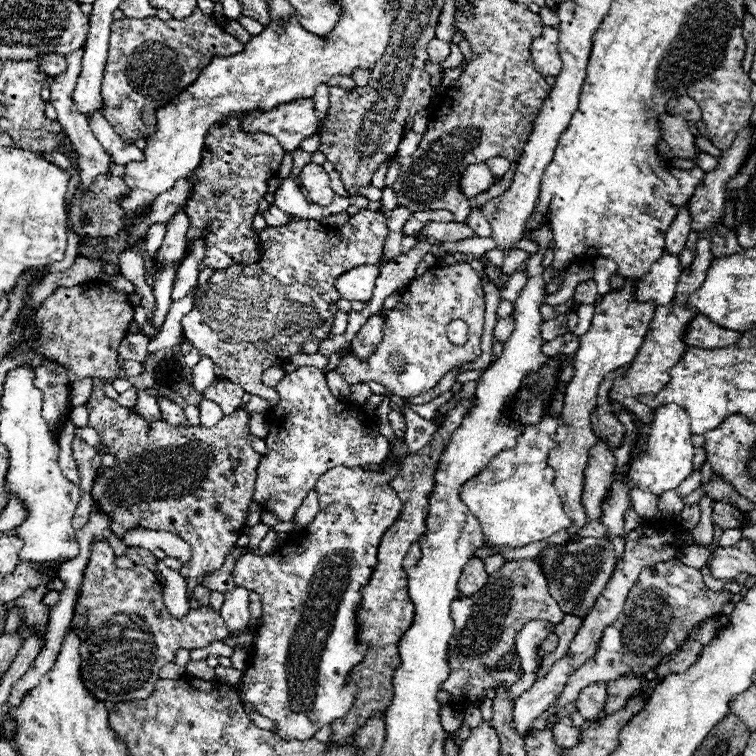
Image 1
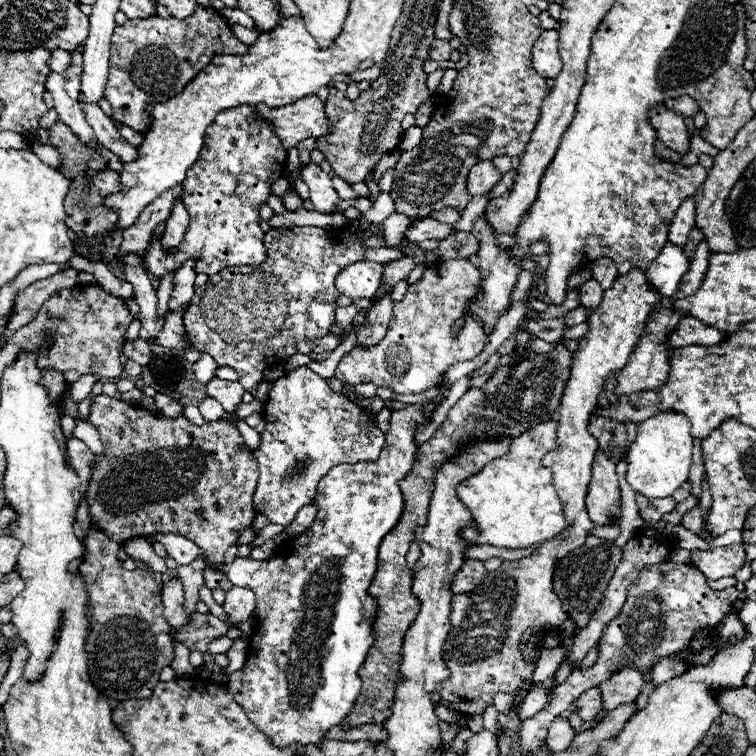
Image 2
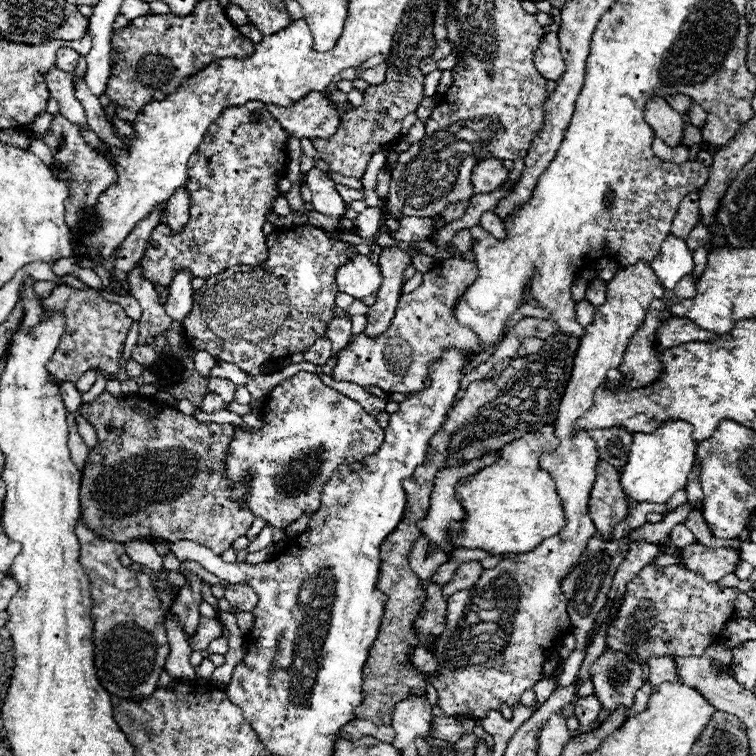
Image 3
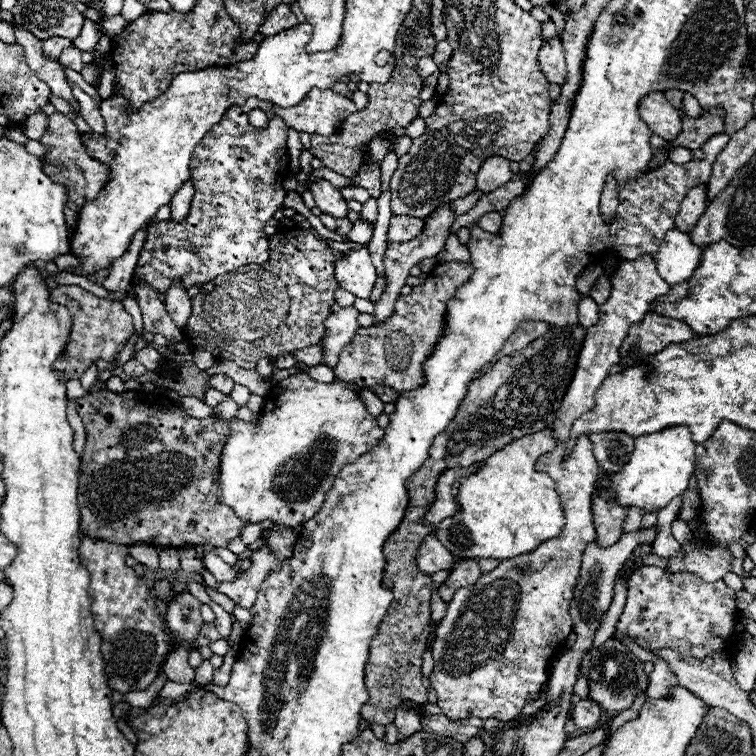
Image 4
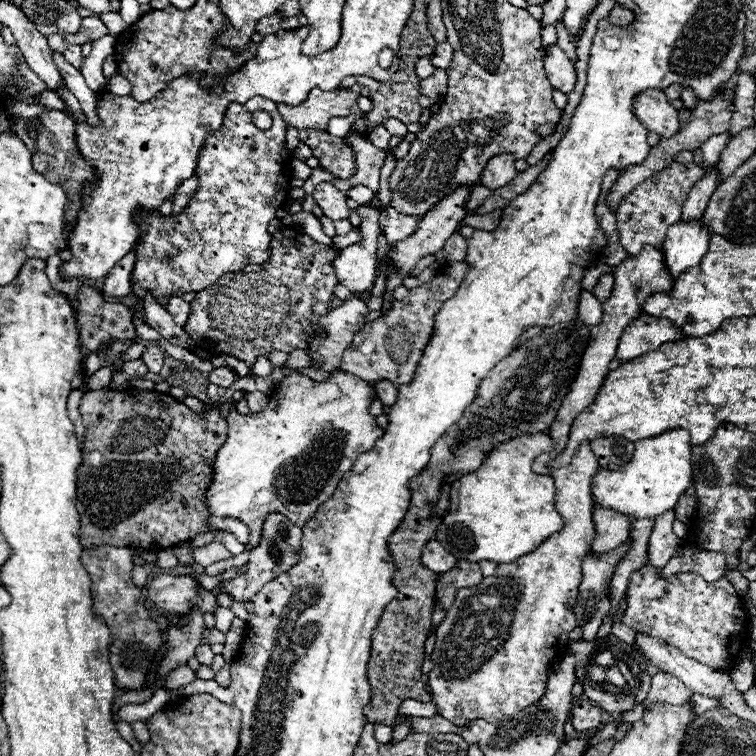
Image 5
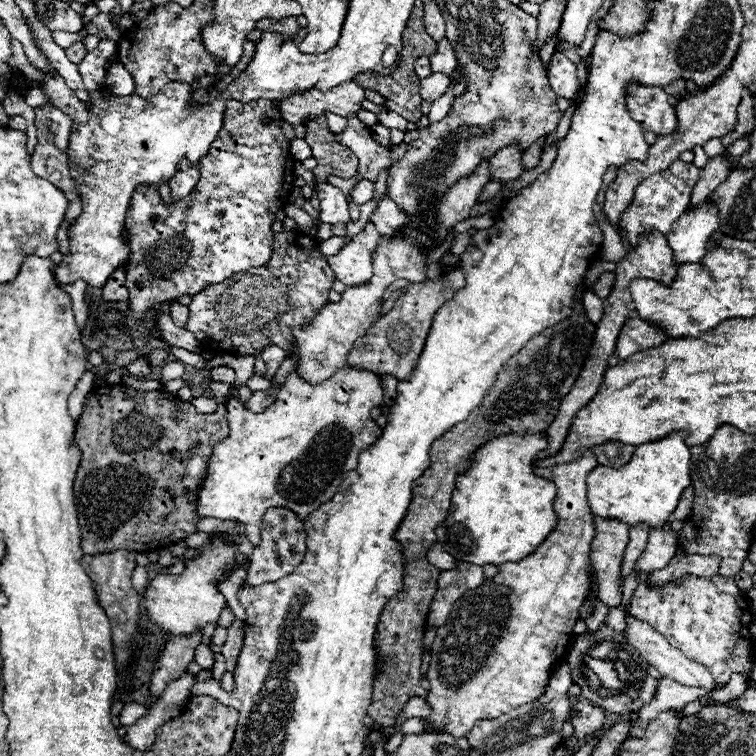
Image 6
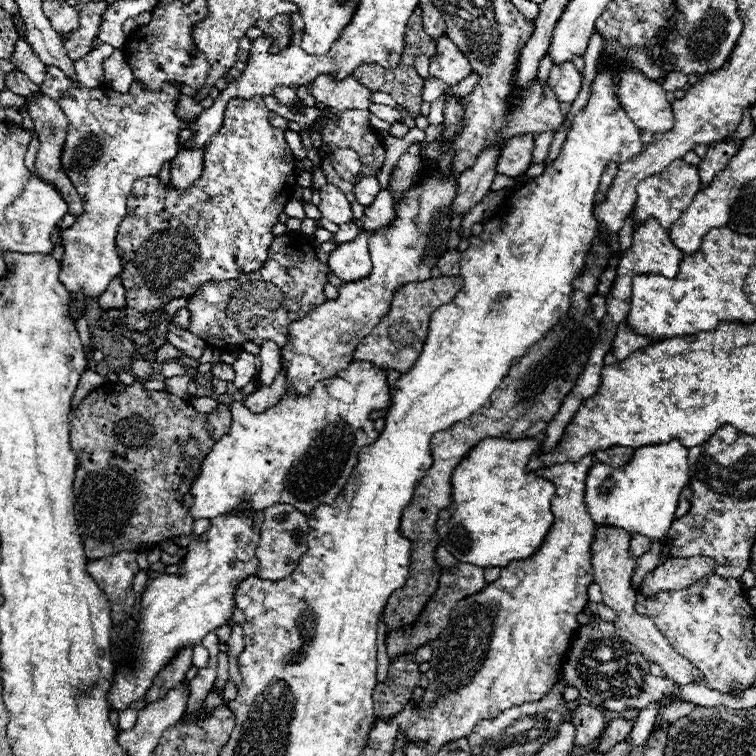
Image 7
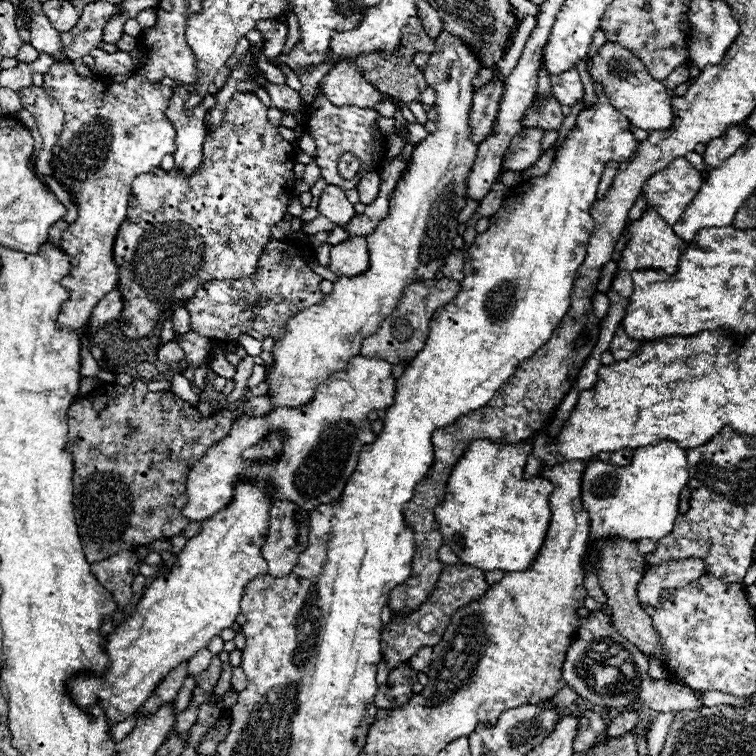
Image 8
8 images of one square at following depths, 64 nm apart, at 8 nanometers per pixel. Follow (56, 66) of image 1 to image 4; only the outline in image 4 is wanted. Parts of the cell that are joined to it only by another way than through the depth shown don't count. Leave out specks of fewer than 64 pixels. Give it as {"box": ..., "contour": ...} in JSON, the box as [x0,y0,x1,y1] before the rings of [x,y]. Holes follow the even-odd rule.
{"box":[60,48,82,72],"contour":[[[66,48],[60,54],[60,64],[64,68],[72,68],[74,72],[80,72],[82,70],[82,52],[78,48]]]}

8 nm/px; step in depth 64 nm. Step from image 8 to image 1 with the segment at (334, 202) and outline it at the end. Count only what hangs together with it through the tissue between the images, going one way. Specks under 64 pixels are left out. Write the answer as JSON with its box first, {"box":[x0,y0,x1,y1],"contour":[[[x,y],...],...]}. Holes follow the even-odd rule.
{"box":[300,162,336,206],"contour":[[[310,162],[302,168],[300,172],[300,182],[306,190],[306,196],[314,202],[314,204],[320,204],[320,206],[328,206],[332,204],[332,200],[336,198],[334,190],[330,188],[330,178],[328,174],[324,172],[322,166]]]}

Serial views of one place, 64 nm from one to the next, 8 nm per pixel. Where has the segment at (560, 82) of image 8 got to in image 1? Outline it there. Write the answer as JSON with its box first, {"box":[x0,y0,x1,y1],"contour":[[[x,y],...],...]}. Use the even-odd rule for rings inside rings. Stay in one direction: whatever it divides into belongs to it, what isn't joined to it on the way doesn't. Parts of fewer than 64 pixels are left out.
{"box":[532,26,562,76],"contour":[[[544,26],[542,36],[532,42],[532,58],[534,66],[542,76],[556,76],[562,70],[562,60],[558,54],[558,30],[552,26]]]}

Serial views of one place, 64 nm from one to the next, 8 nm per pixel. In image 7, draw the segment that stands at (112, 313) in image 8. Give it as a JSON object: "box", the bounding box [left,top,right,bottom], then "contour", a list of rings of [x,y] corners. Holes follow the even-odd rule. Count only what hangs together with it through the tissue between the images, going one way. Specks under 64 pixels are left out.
{"box":[100,276,126,310],"contour":[[[116,276],[116,280],[112,280],[110,288],[100,296],[100,308],[108,310],[108,308],[124,308],[126,304],[126,288],[122,286],[120,276]]]}

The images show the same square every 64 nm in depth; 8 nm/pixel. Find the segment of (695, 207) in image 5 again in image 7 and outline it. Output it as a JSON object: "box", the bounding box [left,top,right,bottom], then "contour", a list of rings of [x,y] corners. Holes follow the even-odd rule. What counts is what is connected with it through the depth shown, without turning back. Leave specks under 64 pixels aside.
{"box":[698,140,740,190],"contour":[[[740,140],[734,142],[716,142],[714,148],[708,148],[704,160],[700,162],[698,170],[700,170],[700,180],[702,180],[702,190],[708,188],[712,184],[712,180],[718,176],[718,172],[722,172],[730,158],[738,152]]]}

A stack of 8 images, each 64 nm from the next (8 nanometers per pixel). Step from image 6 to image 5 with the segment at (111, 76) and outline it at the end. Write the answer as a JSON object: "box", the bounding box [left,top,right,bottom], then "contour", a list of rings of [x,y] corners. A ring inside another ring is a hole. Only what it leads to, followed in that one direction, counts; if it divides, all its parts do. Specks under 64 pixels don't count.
{"box":[108,72,130,96],"contour":[[[116,72],[108,80],[108,90],[116,96],[126,96],[126,94],[130,94],[130,82],[126,82],[126,78],[120,72]]]}

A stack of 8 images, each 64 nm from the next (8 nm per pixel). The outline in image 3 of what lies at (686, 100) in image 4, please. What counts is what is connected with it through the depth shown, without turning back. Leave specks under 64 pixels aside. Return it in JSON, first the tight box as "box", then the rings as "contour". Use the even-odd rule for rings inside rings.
{"box":[687,101,706,127],"contour":[[[692,101],[691,110],[688,111],[687,115],[691,123],[697,127],[702,127],[706,122],[706,112],[694,101]]]}

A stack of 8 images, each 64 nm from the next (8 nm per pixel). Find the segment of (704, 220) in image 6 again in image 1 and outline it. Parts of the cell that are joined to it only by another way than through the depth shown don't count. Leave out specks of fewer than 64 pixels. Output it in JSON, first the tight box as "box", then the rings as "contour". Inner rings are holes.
{"box":[634,252,680,306],"contour":[[[664,252],[656,264],[652,264],[652,270],[648,270],[634,288],[634,300],[654,302],[656,306],[668,304],[676,294],[676,284],[680,280],[680,260],[678,256],[670,256]]]}

